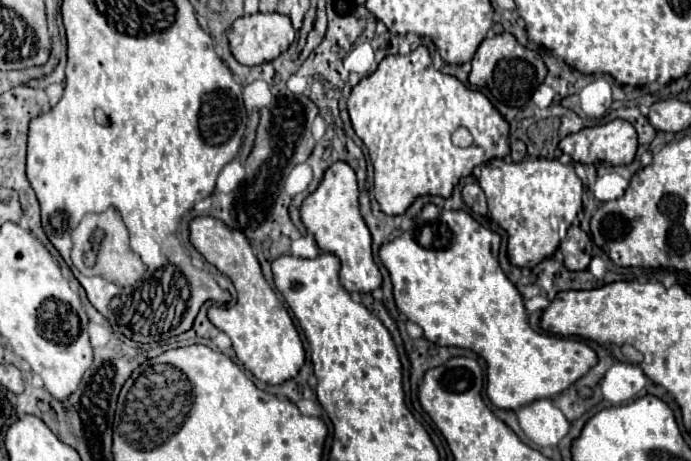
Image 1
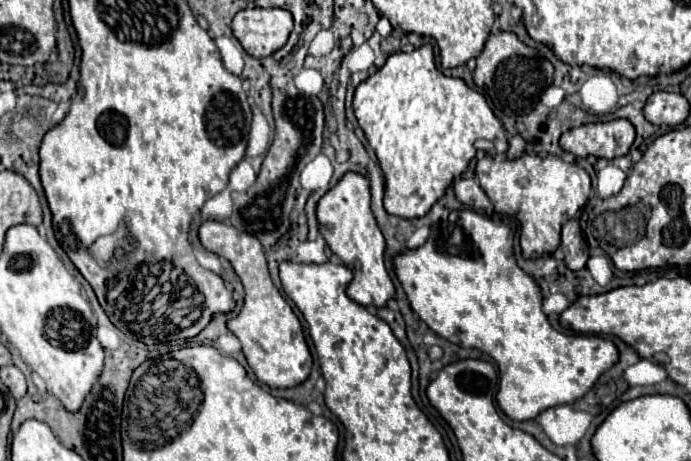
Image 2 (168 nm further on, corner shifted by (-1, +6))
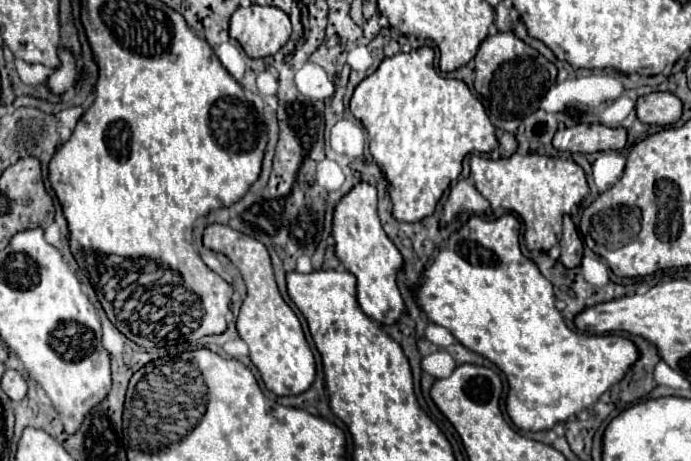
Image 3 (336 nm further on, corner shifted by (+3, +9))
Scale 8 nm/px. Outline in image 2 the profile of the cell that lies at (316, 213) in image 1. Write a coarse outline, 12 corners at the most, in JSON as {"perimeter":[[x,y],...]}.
{"perimeter":[[356,172],[318,202],[330,250],[354,274],[348,296],[386,306],[386,240]]}

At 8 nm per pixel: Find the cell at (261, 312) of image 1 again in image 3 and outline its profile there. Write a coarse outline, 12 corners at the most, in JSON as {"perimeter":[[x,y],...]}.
{"perimeter":[[218,223],[204,247],[244,275],[236,329],[266,389],[304,393],[316,377],[298,317],[266,247]]}

